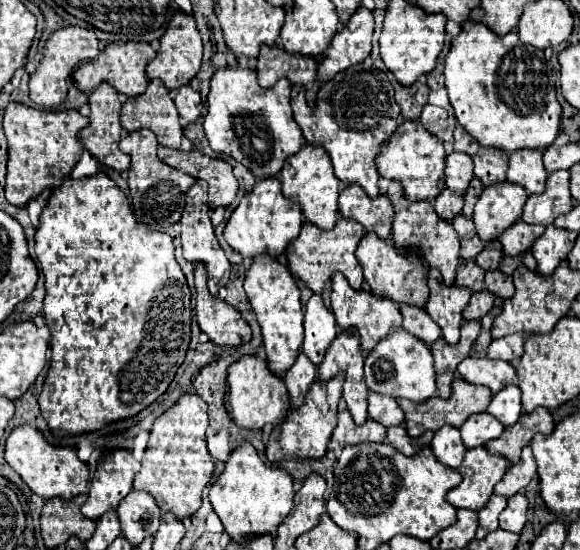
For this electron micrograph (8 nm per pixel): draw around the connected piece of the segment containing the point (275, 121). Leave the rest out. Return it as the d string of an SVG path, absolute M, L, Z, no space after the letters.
M242 67L220 69L210 83L208 115L204 117L206 139L216 155L232 157L248 167L256 179L274 177L284 161L296 155L304 143L302 133L292 117L288 81L280 81L276 89L260 89L256 73Z

